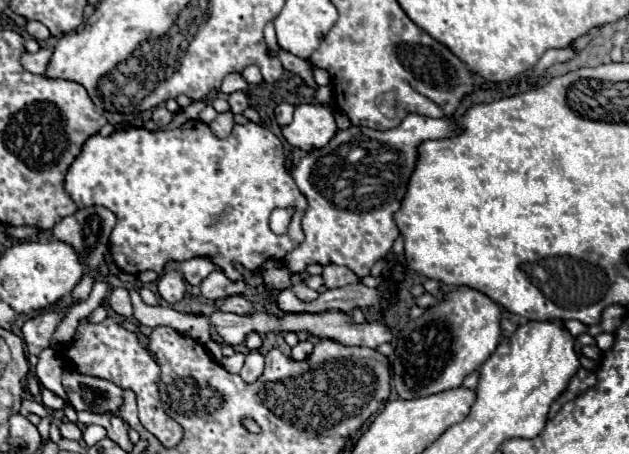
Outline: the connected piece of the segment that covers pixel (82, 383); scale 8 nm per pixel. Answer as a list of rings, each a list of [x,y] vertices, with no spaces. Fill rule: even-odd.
[[[66,369],[62,385],[76,411],[116,413],[116,415],[120,411],[124,391],[110,381],[80,375],[76,371]]]

